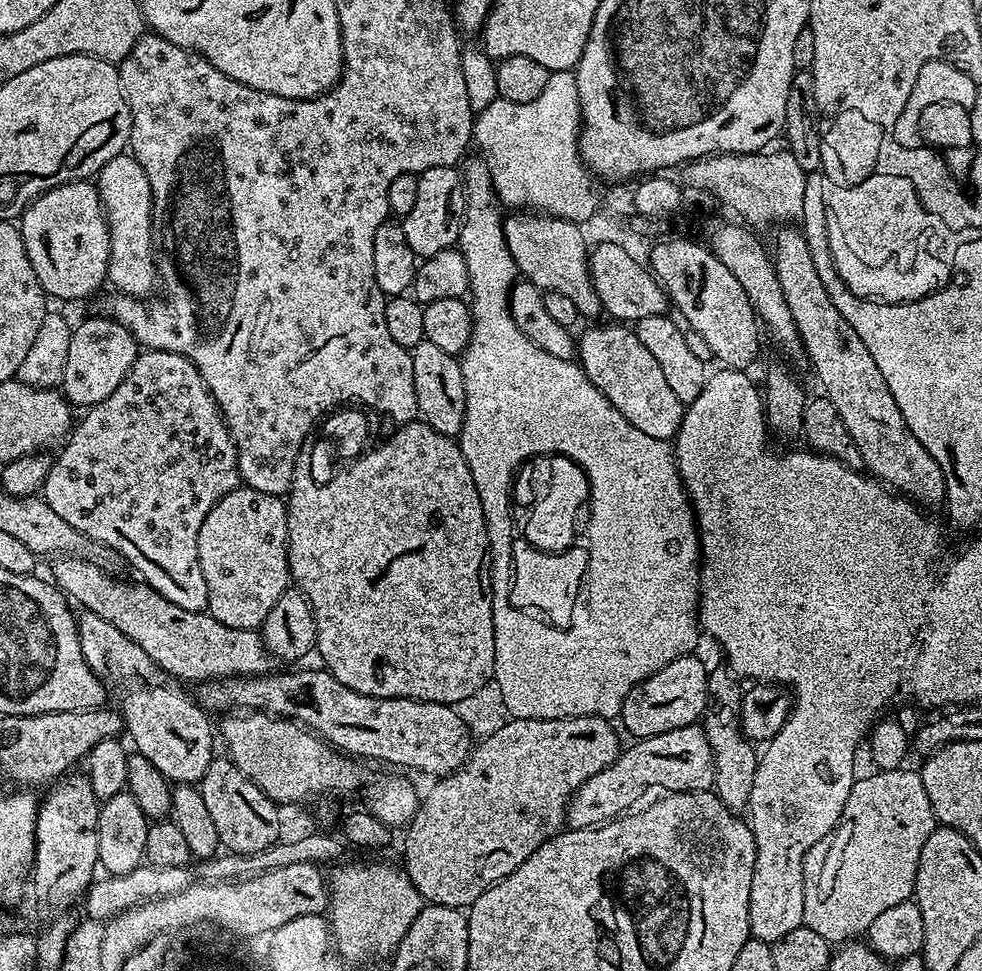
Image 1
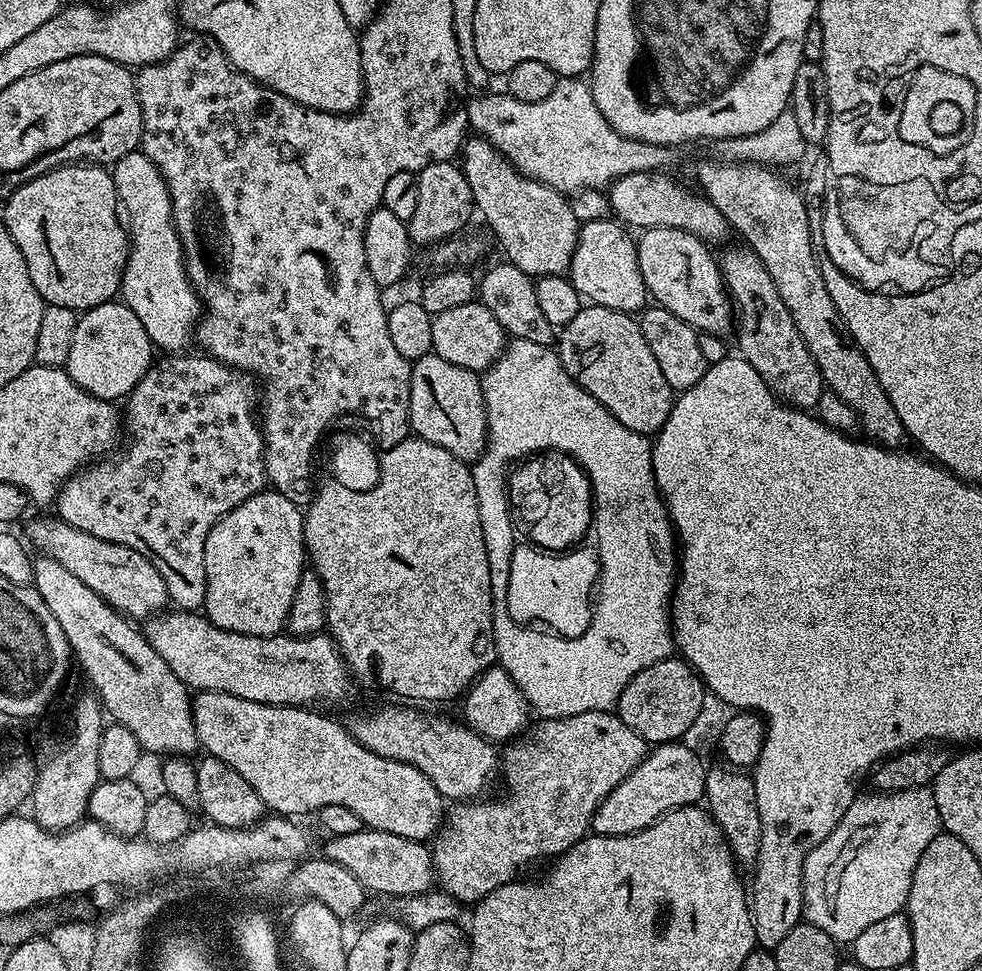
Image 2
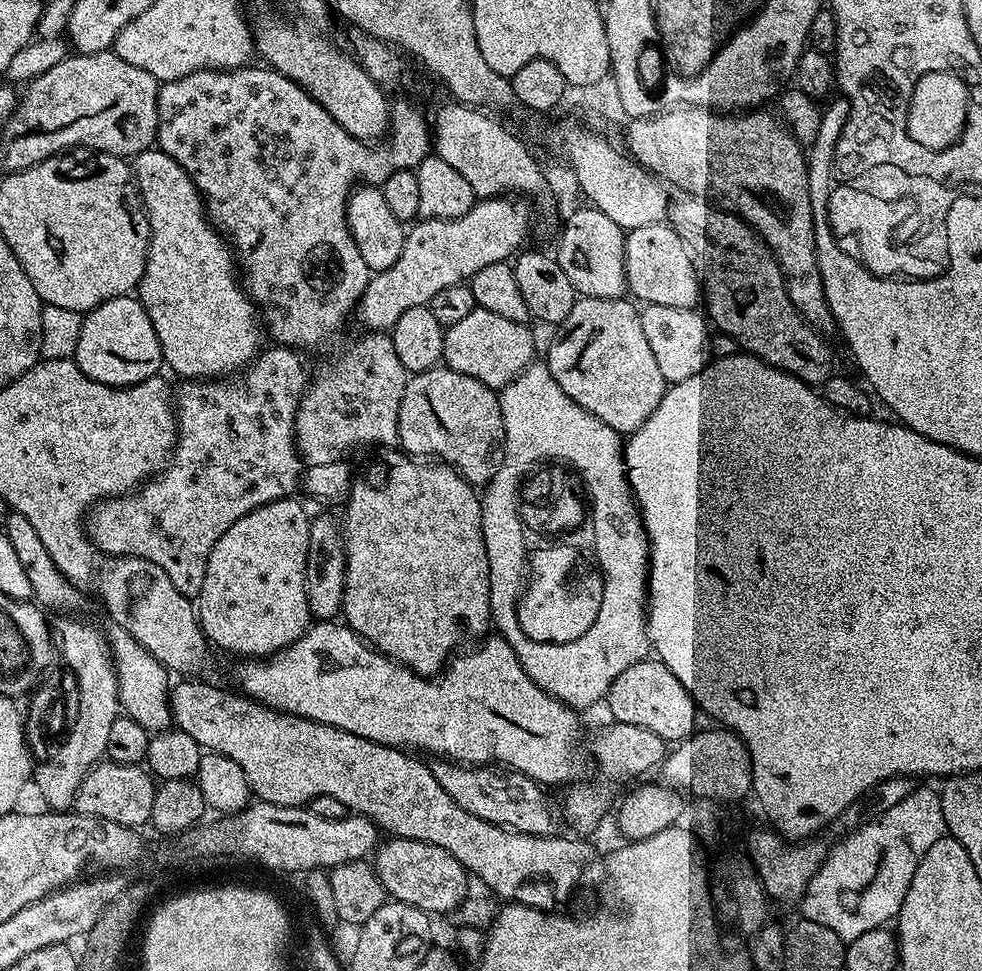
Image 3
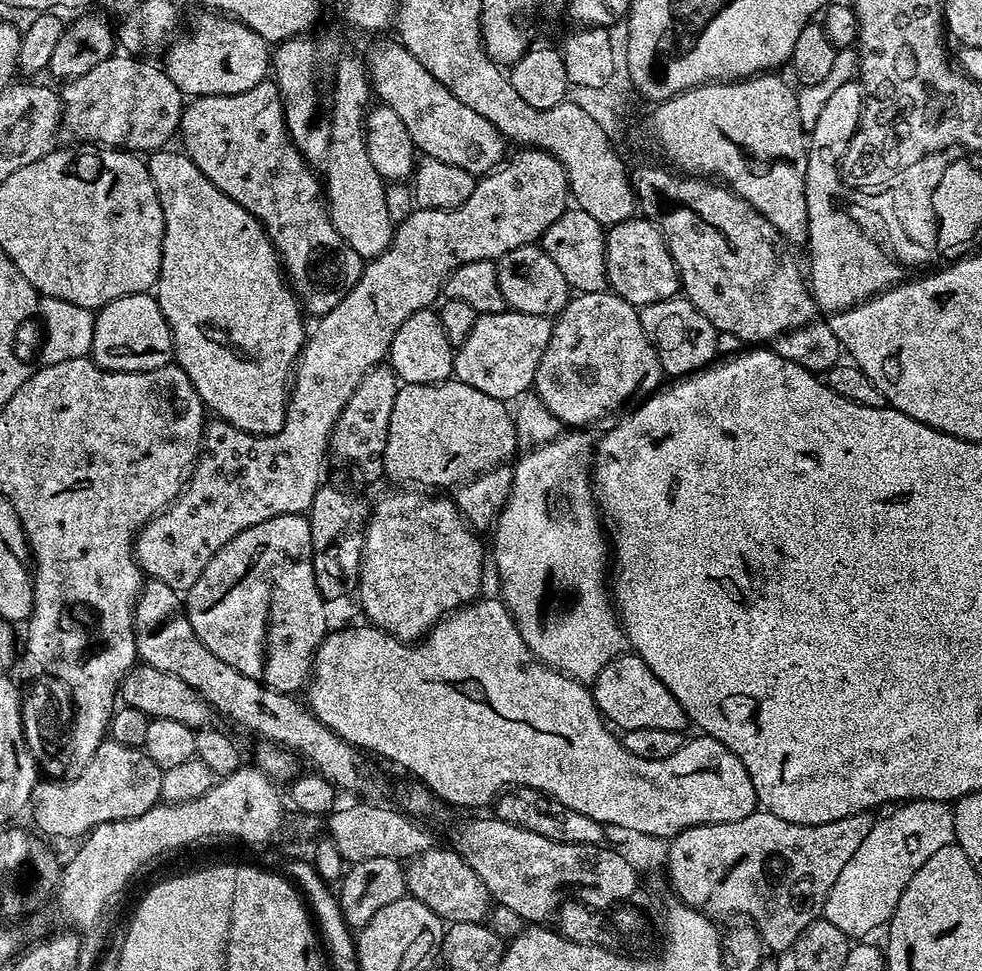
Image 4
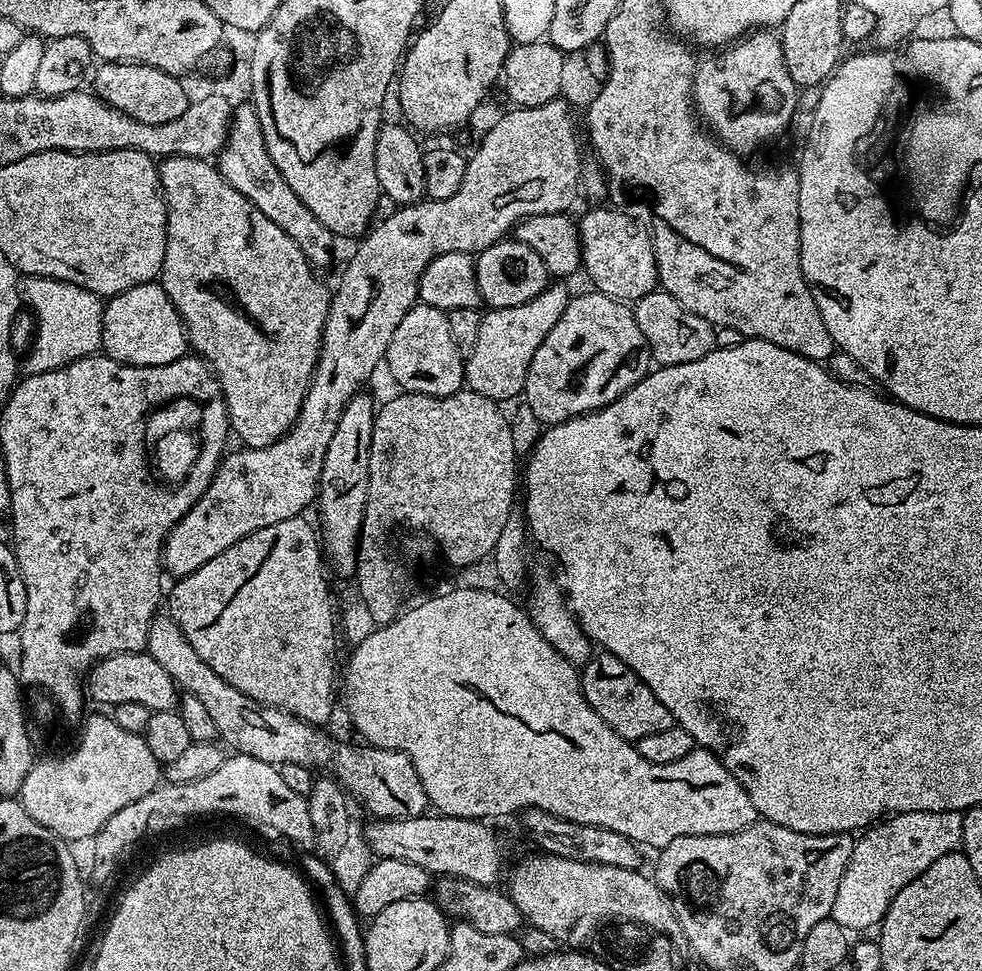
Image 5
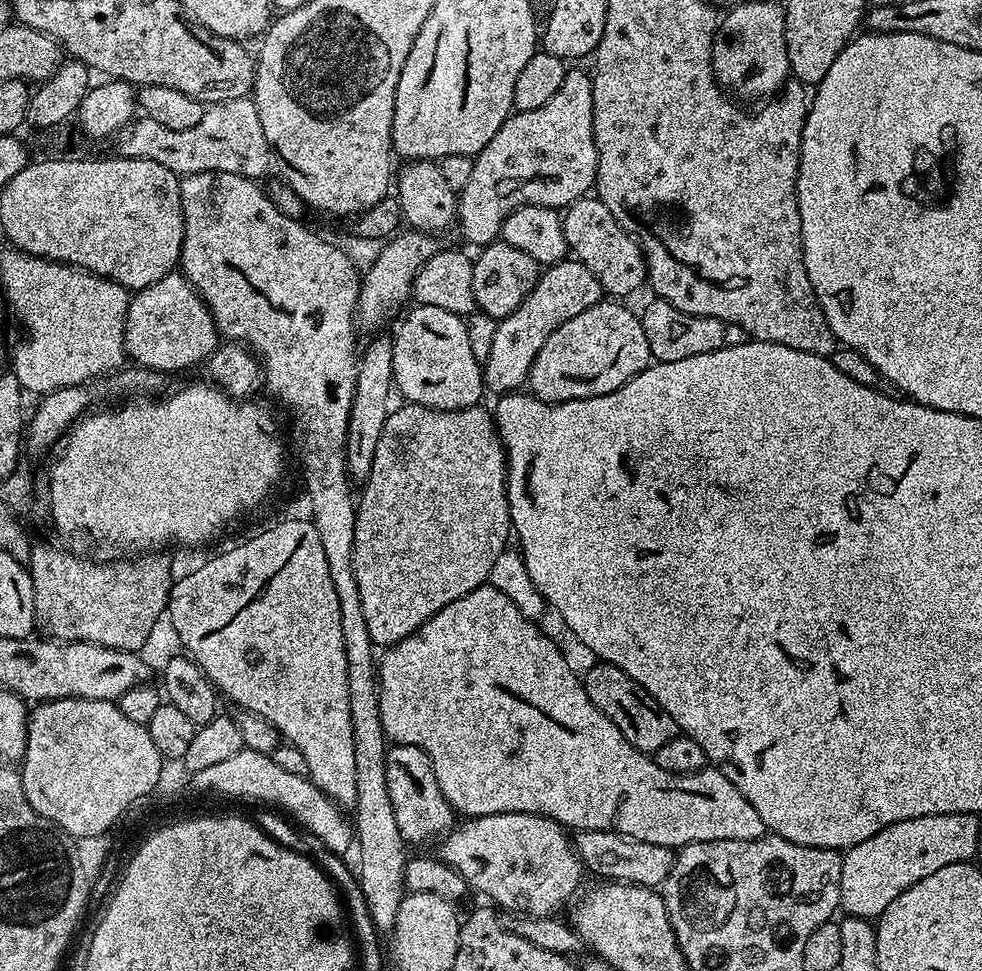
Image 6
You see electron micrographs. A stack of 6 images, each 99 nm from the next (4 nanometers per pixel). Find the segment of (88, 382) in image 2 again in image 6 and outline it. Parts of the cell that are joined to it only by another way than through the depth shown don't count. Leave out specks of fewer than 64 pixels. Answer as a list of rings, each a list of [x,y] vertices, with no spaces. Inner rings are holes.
[[[179,271],[158,278],[150,286],[139,289],[128,301],[126,330],[124,331],[124,351],[136,352],[135,363],[153,372],[180,372],[188,368],[192,360],[188,356],[159,356],[156,352],[213,352],[222,337],[216,331],[216,323],[204,299],[196,293],[192,283]]]

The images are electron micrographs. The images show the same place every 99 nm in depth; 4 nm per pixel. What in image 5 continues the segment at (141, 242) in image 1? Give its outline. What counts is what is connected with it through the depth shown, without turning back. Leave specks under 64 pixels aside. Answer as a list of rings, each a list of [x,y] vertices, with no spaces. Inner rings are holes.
[[[165,156],[159,161],[160,189],[164,191],[164,201],[168,207],[168,241],[166,242],[166,258],[158,277],[158,283],[164,287],[170,302],[183,317],[184,325],[188,329],[188,342],[191,351],[195,355],[207,360],[209,368],[216,374],[220,382],[220,391],[224,397],[224,403],[228,405],[228,423],[231,431],[240,439],[241,445],[249,448],[265,448],[267,444],[273,444],[295,424],[300,407],[302,406],[308,388],[312,385],[312,376],[316,372],[316,363],[320,358],[320,344],[324,341],[324,327],[328,321],[328,309],[330,307],[330,288],[323,284],[316,275],[317,269],[302,254],[298,242],[286,234],[254,202],[247,200],[226,178],[220,173],[219,167],[208,160],[199,160],[189,156]]]

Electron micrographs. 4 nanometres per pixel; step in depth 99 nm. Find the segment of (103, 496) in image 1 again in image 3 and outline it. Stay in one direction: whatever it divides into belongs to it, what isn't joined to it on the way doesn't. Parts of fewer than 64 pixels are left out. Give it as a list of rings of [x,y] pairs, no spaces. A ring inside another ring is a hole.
[[[271,346],[257,355],[243,374],[235,378],[189,380],[174,396],[176,446],[167,464],[139,488],[122,496],[100,500],[88,509],[89,540],[109,557],[137,556],[166,570],[166,578],[189,598],[199,597],[206,578],[206,562],[214,542],[258,506],[291,497],[302,484],[302,461],[296,451],[296,408],[310,383],[308,368],[295,348]]]

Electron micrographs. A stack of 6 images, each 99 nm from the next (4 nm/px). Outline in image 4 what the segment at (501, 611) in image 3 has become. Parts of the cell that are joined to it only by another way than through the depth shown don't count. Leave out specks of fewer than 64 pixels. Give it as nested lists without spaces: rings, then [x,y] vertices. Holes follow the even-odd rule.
[[[524,398],[519,401],[515,409],[516,421],[516,447],[518,455],[512,469],[512,492],[508,495],[508,501],[504,503],[504,509],[496,518],[494,533],[496,537],[490,544],[490,560],[496,563],[496,576],[500,579],[500,592],[504,604],[508,607],[509,614],[514,618],[518,630],[522,634],[522,642],[526,642],[528,634],[534,632],[534,638],[530,650],[543,664],[547,664],[556,671],[572,676],[581,682],[591,682],[596,675],[626,648],[626,637],[618,613],[610,599],[610,588],[606,583],[606,573],[610,568],[610,544],[606,539],[605,529],[602,527],[602,517],[598,511],[596,494],[591,475],[584,480],[576,480],[576,476],[582,476],[582,472],[590,472],[594,458],[592,448],[588,446],[588,440],[583,431],[566,430],[566,425],[557,418],[538,398]],[[544,492],[550,494],[576,494],[574,506],[566,504],[566,500],[556,502],[552,508],[552,500],[548,500],[548,512],[556,512],[558,520],[552,520],[546,516],[546,500]],[[548,572],[562,572],[572,576],[574,584],[580,590],[580,618],[568,616],[566,622],[562,622],[562,628],[546,628],[546,634],[542,628],[538,628],[538,604],[544,588],[544,580]]]

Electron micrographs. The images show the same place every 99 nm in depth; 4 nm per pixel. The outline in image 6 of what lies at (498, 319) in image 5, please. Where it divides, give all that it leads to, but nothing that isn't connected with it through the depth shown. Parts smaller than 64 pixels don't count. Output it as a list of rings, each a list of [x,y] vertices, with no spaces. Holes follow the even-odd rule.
[[[565,258],[558,264],[545,267],[532,287],[532,293],[497,323],[490,358],[486,358],[482,365],[485,389],[495,394],[523,389],[528,383],[534,358],[538,358],[538,350],[542,350],[542,342],[546,342],[562,322],[570,322],[570,318],[582,314],[582,310],[590,310],[590,306],[600,303],[604,295],[605,290],[598,278],[594,278],[594,274],[590,274],[590,270],[575,258]]]

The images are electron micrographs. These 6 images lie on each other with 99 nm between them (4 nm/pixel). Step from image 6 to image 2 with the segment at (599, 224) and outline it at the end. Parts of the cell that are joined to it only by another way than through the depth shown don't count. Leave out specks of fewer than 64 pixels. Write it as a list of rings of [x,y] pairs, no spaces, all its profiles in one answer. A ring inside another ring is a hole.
[[[649,228],[641,231],[636,240],[638,266],[649,297],[659,307],[670,310],[670,314],[678,314],[697,332],[724,336],[734,328],[732,300],[724,287],[717,257],[712,257],[708,248],[705,241],[677,228]]]

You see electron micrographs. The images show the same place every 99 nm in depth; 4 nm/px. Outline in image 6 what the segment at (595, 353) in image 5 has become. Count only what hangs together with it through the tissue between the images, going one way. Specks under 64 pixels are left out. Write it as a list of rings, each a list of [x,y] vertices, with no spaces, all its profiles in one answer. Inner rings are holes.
[[[601,299],[600,303],[590,306],[590,310],[582,310],[582,314],[570,318],[570,322],[562,322],[562,326],[558,326],[558,330],[542,342],[542,350],[538,350],[538,358],[534,358],[528,375],[527,387],[531,395],[537,396],[543,404],[561,404],[567,400],[585,400],[610,394],[653,363],[640,316],[620,304],[623,303]]]

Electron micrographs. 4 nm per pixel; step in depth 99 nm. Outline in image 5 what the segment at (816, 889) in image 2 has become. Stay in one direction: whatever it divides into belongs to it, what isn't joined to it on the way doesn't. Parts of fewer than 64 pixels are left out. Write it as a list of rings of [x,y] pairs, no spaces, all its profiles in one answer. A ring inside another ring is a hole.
[[[930,810],[898,812],[871,825],[861,835],[865,836],[856,840],[854,854],[850,854],[850,862],[846,866],[846,874],[842,874],[842,882],[838,882],[838,894],[834,894],[831,918],[852,934],[862,931],[863,928],[875,929],[884,919],[886,910],[890,910],[890,902],[898,898],[898,890],[902,890],[902,886],[910,886],[910,882],[914,882],[914,878],[918,878],[922,870],[930,870],[930,866],[934,866],[938,858],[957,851],[963,845],[963,825],[964,812]]]

